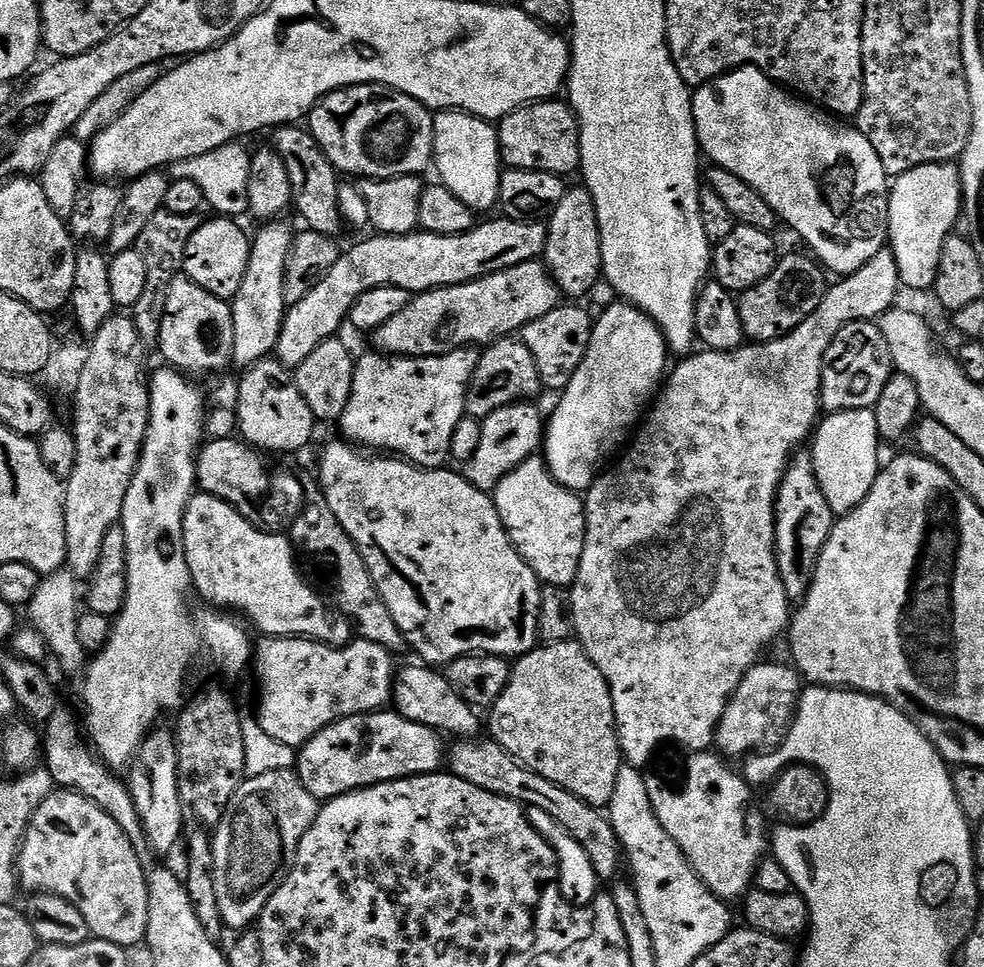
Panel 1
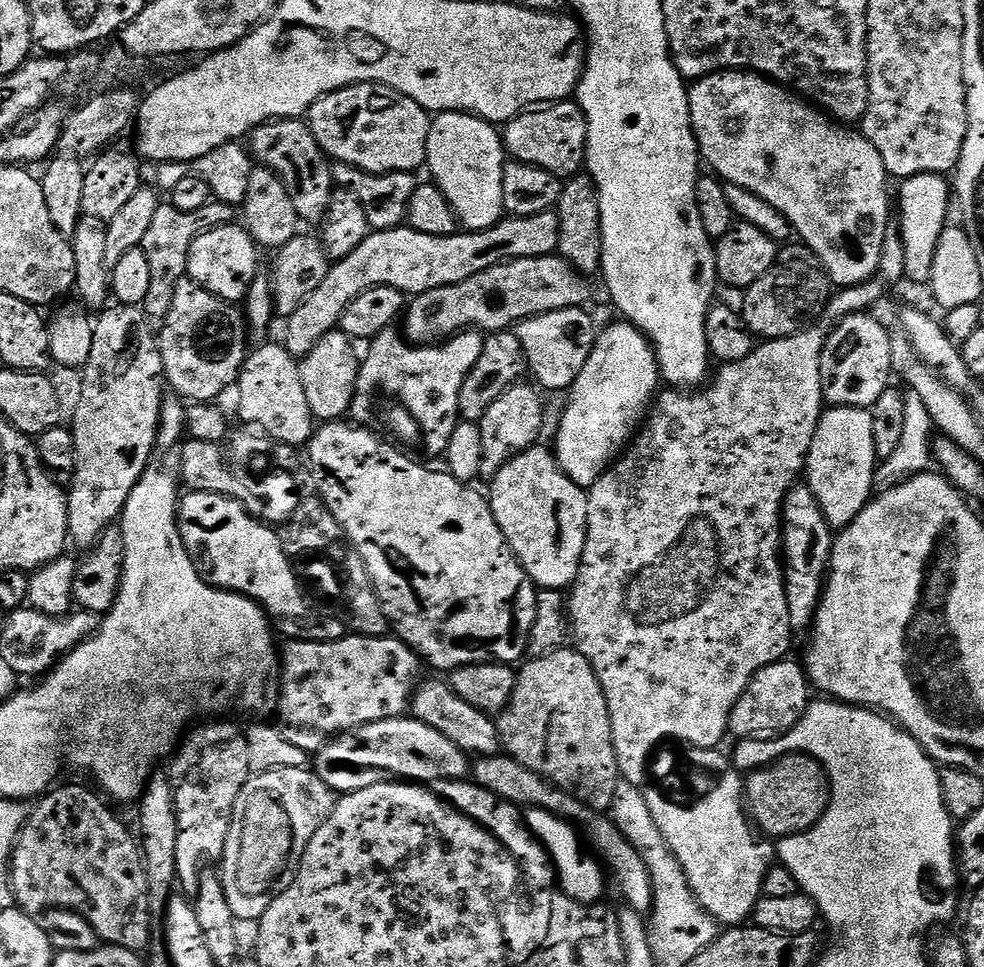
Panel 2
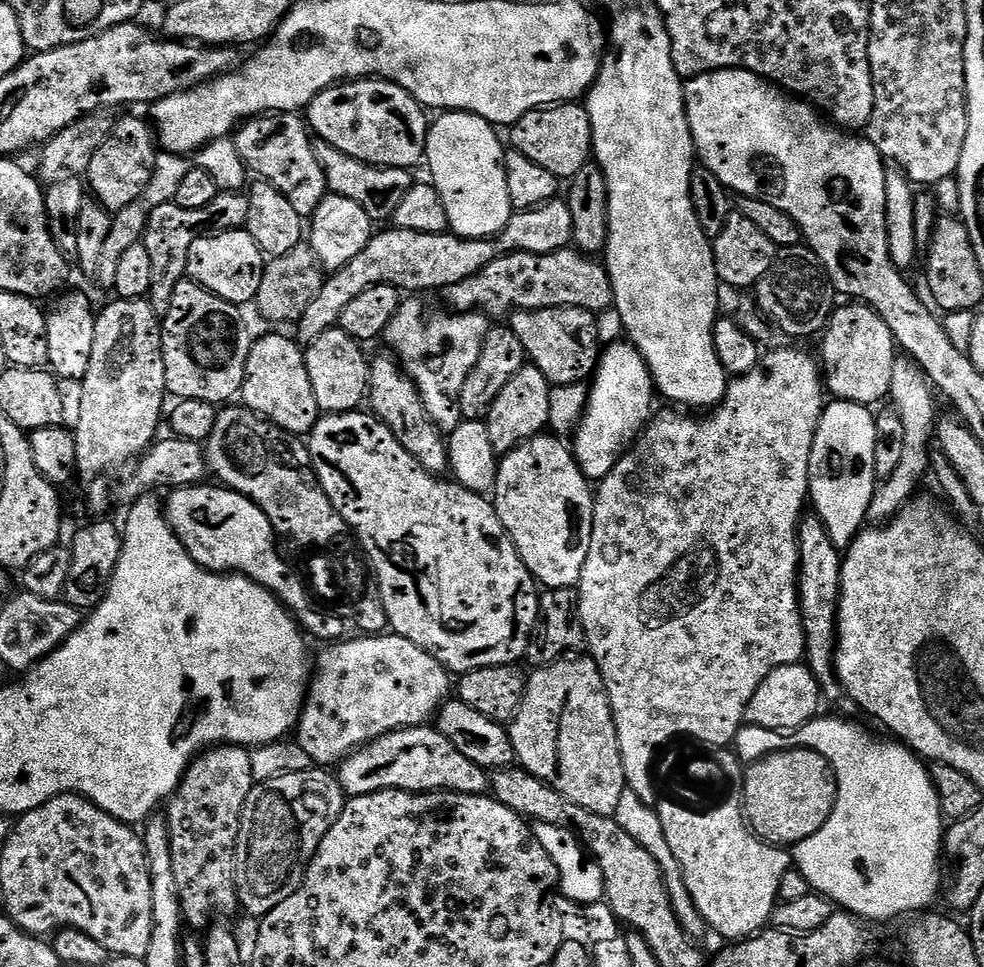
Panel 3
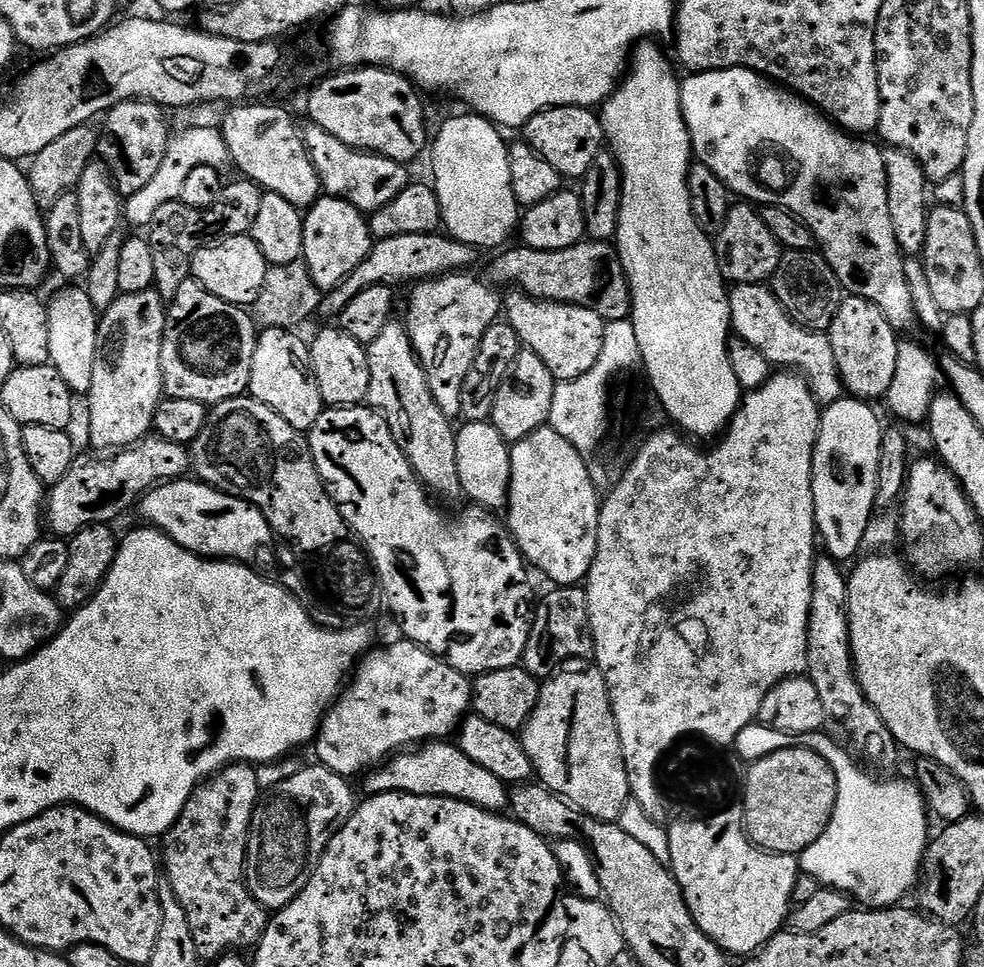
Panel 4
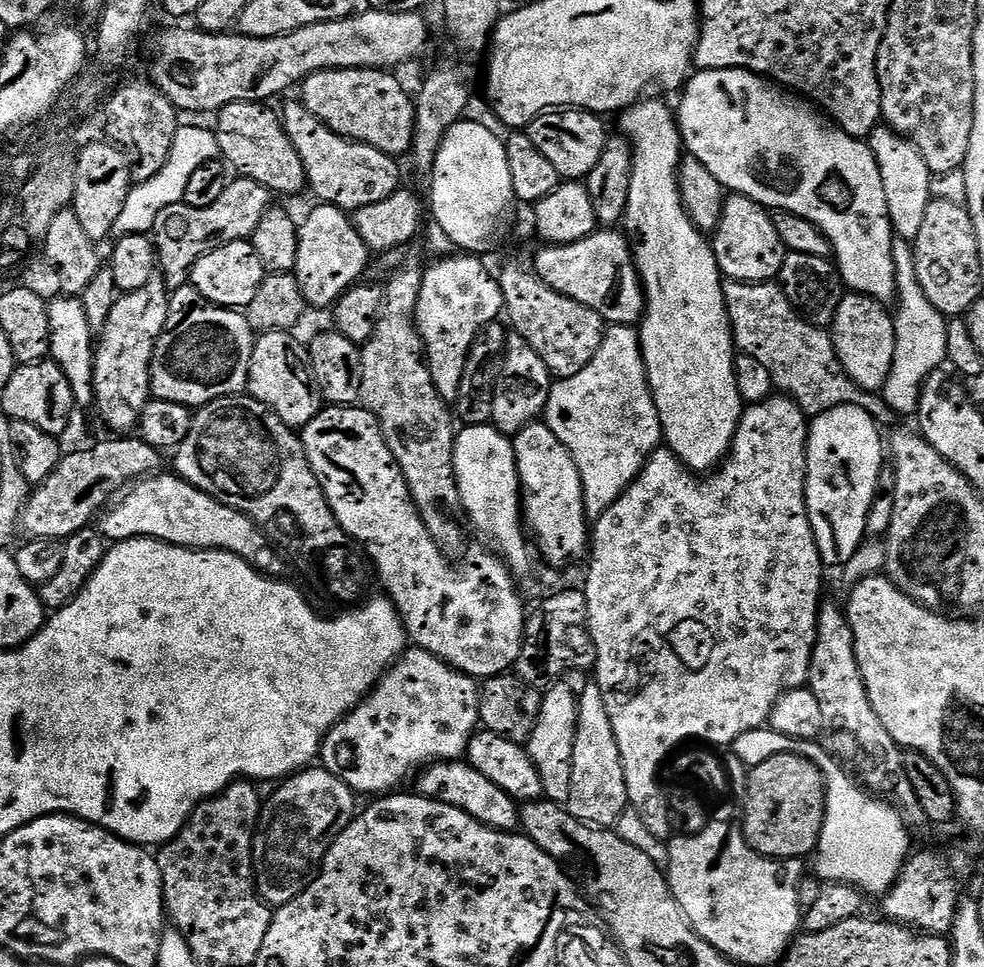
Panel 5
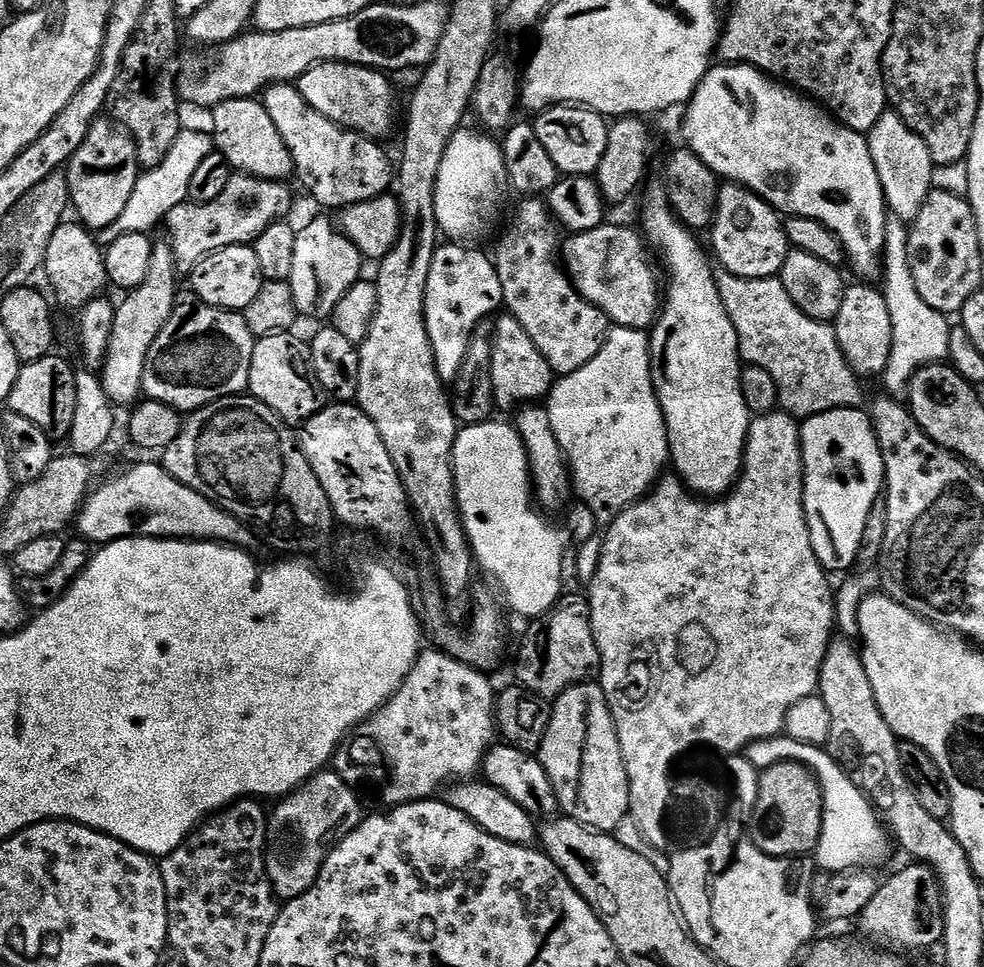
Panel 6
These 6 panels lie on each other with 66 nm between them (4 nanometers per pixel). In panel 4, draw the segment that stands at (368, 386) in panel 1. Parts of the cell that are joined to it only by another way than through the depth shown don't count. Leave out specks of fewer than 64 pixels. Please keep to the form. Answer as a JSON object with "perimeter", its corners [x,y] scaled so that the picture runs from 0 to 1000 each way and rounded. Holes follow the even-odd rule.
{"perimeter":[[[456,283],[438,290],[429,290],[422,295],[419,307],[415,310],[415,331],[413,338],[419,351],[419,360],[431,381],[437,403],[445,416],[447,423],[457,432],[467,430],[470,424],[470,395],[474,395],[474,387],[478,387],[478,378],[484,373],[484,360],[490,354],[490,345],[499,335],[505,334],[510,327],[510,310],[503,297],[495,298],[490,291],[480,283]]]}

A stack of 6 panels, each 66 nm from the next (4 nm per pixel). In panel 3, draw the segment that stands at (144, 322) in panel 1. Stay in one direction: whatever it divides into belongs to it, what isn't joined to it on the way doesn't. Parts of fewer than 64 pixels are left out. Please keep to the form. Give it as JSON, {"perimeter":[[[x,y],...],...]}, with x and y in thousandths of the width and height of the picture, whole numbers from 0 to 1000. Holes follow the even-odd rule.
{"perimeter":[[[224,198],[217,209],[213,209],[213,213],[205,213],[205,217],[189,217],[176,209],[161,213],[149,220],[144,250],[152,263],[153,286],[148,309],[160,325],[173,321],[177,296],[189,289],[193,254],[197,254],[200,244],[214,244],[217,240],[236,240],[239,236],[248,236],[253,218],[254,209],[247,198]]]}

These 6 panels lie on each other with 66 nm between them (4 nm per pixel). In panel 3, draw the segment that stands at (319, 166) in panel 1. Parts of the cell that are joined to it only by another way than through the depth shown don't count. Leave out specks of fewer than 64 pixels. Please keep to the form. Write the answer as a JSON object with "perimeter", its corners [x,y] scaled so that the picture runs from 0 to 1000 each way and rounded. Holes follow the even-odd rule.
{"perimeter":[[[277,116],[271,120],[262,120],[245,128],[238,138],[238,144],[242,151],[242,159],[246,159],[246,168],[252,173],[256,182],[277,190],[305,223],[317,224],[319,217],[323,217],[327,205],[334,202],[334,198],[331,180],[327,176],[327,168],[323,168],[319,141],[310,121],[299,116]]]}

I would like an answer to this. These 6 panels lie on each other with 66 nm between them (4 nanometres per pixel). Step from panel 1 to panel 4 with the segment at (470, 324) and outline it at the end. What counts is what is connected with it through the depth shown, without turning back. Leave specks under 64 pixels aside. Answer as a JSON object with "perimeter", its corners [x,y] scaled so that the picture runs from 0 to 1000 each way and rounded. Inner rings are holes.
{"perimeter":[[[590,250],[579,254],[575,259],[543,259],[542,256],[535,256],[532,254],[525,254],[521,261],[514,261],[515,259],[509,260],[507,262],[508,270],[504,273],[504,290],[505,295],[508,294],[520,294],[516,296],[526,296],[527,301],[534,302],[536,306],[541,306],[544,310],[562,310],[568,314],[586,314],[592,319],[603,319],[609,327],[614,330],[614,332],[619,331],[637,331],[639,330],[640,324],[642,322],[642,309],[640,308],[640,300],[638,299],[638,285],[634,282],[634,276],[630,270],[630,264],[626,262],[625,255],[618,250]]]}

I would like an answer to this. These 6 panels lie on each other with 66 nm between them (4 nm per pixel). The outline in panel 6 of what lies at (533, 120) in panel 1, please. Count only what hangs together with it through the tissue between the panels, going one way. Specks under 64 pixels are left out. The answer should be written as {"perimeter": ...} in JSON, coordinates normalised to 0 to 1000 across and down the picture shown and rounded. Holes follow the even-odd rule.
{"perimeter":[[[562,110],[544,121],[543,131],[555,159],[573,182],[602,182],[616,159],[619,125],[609,116],[592,110]]]}

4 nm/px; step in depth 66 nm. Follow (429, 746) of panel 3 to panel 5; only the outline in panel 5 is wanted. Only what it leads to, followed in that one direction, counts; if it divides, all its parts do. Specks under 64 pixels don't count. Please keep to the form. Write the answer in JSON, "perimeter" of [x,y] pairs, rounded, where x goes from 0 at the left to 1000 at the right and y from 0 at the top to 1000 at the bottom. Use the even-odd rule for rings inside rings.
{"perimeter":[[[471,785],[448,786],[437,790],[422,804],[422,807],[422,818],[426,822],[435,827],[444,827],[462,836],[470,836],[486,850],[504,856],[507,860],[521,859],[527,853],[528,836],[525,828],[521,827],[518,821],[514,821],[514,817],[502,813],[502,809],[494,805],[494,800],[486,800],[486,796],[482,796],[482,792]]]}

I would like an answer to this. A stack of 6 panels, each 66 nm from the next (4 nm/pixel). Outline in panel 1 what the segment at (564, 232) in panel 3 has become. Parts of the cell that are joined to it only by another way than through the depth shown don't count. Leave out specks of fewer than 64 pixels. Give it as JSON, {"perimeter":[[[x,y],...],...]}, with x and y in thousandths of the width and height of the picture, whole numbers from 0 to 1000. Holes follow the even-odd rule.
{"perimeter":[[[548,226],[521,228],[496,228],[485,231],[483,236],[471,240],[464,244],[446,244],[440,240],[424,238],[415,241],[414,244],[391,244],[389,242],[378,242],[375,248],[362,252],[358,257],[351,260],[339,271],[339,279],[307,308],[307,312],[296,315],[287,333],[287,345],[283,350],[283,358],[278,365],[279,371],[292,378],[294,383],[300,383],[311,374],[311,370],[323,361],[323,358],[332,352],[338,351],[346,338],[351,338],[356,321],[368,304],[380,300],[384,296],[400,296],[412,298],[417,304],[435,302],[438,298],[452,298],[462,294],[473,294],[479,290],[485,290],[491,285],[497,285],[503,281],[514,279],[518,275],[526,275],[530,271],[549,269],[553,264],[553,255],[557,249],[556,231]]]}

